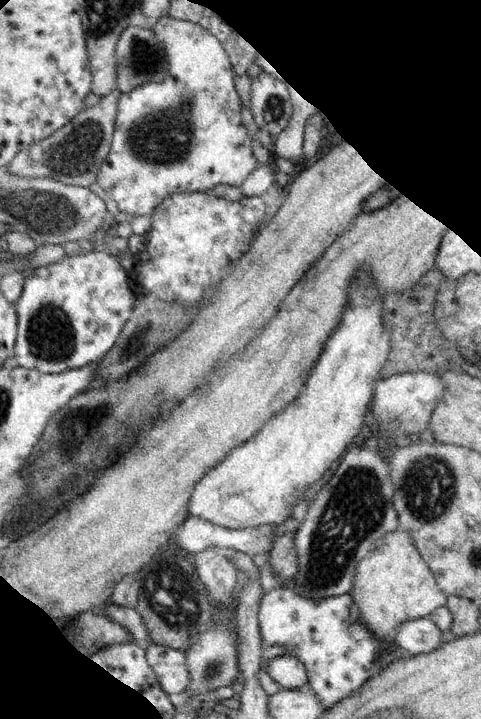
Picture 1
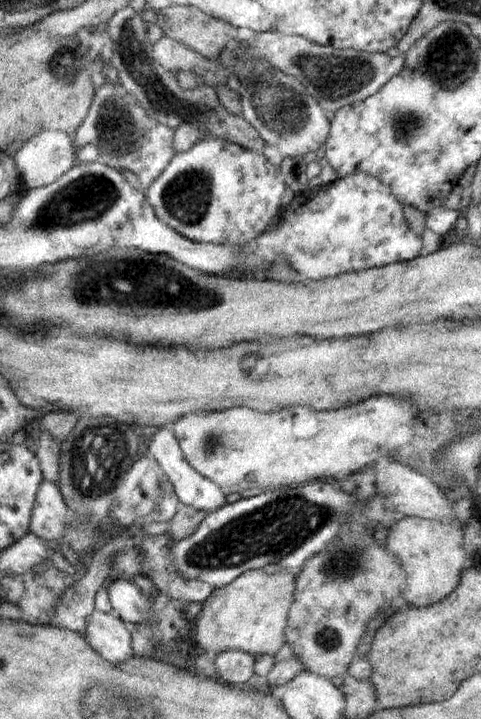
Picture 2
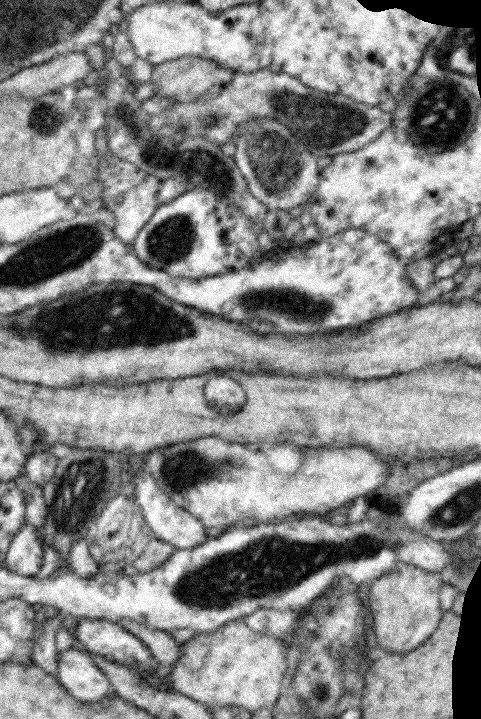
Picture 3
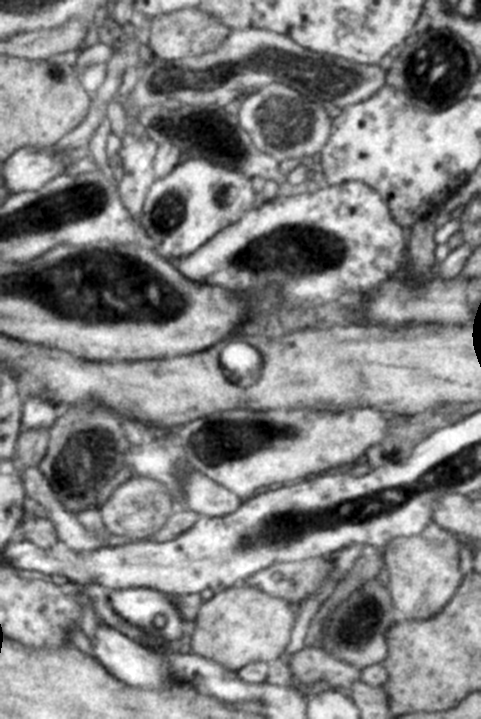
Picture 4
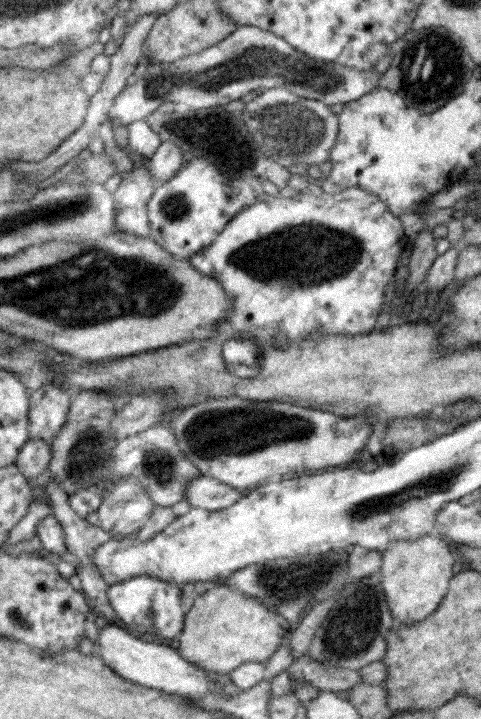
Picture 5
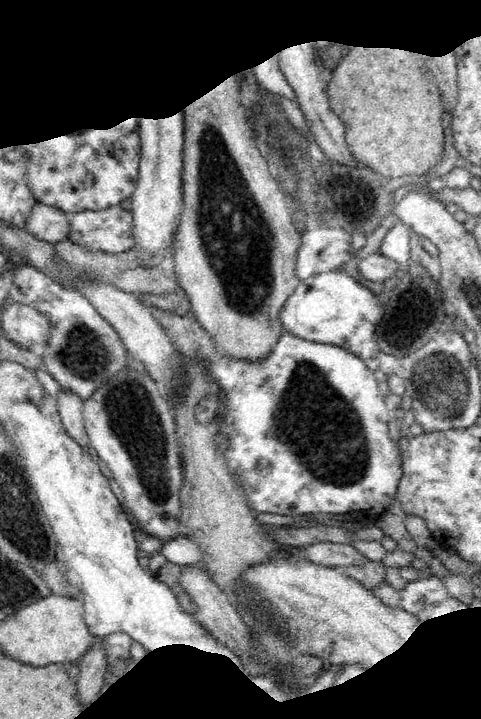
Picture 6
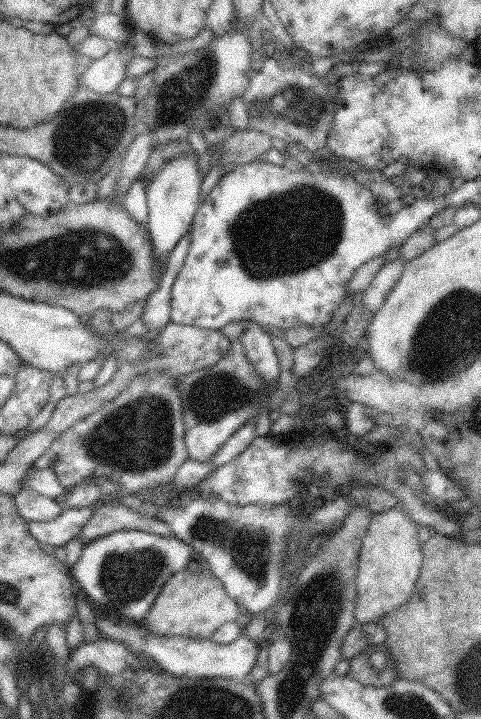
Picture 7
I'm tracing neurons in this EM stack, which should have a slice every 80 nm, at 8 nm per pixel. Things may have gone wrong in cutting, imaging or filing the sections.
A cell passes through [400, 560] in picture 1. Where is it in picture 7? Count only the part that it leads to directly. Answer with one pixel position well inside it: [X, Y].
[190, 606]

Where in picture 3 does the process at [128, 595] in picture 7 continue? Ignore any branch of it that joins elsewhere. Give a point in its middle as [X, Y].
[110, 640]

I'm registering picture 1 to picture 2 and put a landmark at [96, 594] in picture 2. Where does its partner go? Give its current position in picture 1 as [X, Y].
[262, 689]

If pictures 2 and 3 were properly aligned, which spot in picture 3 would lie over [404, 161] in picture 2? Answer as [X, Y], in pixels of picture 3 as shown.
[402, 213]

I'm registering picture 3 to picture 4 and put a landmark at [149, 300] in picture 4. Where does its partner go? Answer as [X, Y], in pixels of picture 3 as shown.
[139, 328]

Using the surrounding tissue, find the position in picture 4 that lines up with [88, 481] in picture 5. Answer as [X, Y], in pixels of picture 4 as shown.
[85, 485]

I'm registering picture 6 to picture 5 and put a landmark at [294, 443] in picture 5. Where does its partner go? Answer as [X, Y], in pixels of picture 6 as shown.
[142, 482]

